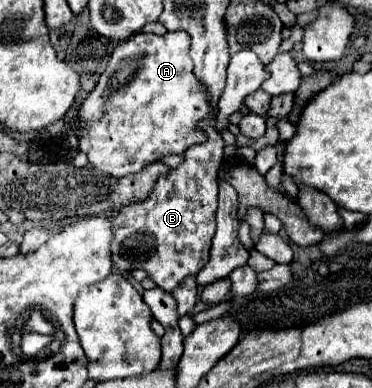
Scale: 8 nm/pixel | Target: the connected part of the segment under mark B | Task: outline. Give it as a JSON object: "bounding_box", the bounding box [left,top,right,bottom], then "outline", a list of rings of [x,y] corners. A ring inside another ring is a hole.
{"bounding_box":[110,114,224,292],"outline":[[[216,114],[212,118],[204,118],[198,122],[198,128],[206,132],[208,140],[204,144],[190,146],[184,152],[184,162],[178,168],[168,170],[168,174],[160,176],[154,190],[148,194],[144,202],[138,204],[126,204],[120,208],[120,212],[112,218],[112,230],[114,238],[110,244],[112,250],[112,262],[114,268],[120,272],[130,270],[146,270],[148,278],[154,280],[154,284],[166,292],[172,292],[184,276],[198,274],[210,256],[210,244],[216,230],[216,206],[218,206],[218,170],[224,160],[224,140],[220,132],[216,130]]]}

